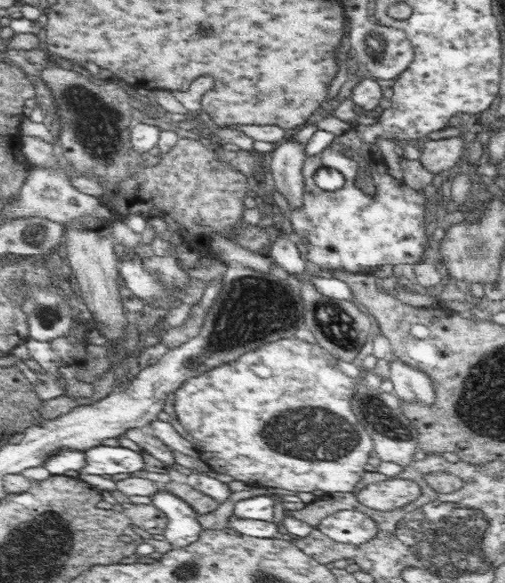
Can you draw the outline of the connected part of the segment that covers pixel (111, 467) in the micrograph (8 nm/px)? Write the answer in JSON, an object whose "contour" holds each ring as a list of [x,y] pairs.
{"contour":[[[100,444],[91,447],[84,454],[86,454],[86,467],[82,467],[75,475],[79,473],[90,473],[90,475],[131,474],[144,469],[144,455],[126,447]]]}

